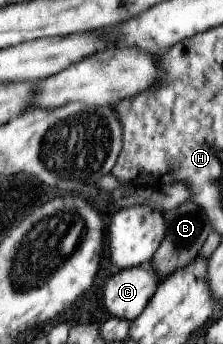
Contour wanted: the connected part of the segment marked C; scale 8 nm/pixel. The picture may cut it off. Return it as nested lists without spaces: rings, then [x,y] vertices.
[[[148,264],[116,271],[103,287],[103,306],[111,317],[132,321],[141,314],[158,283]]]

